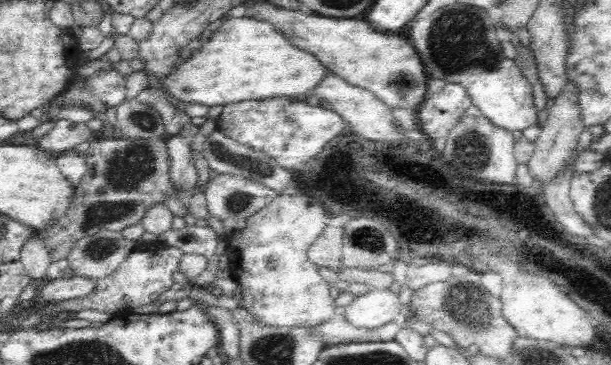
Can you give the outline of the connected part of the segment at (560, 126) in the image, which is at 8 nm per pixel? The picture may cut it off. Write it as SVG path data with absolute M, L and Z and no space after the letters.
M567 80L560 93L554 97L554 103L548 110L548 116L541 127L541 133L532 141L534 153L528 159L527 166L529 172L539 183L544 183L548 179L556 176L556 171L562 167L562 163L570 157L572 149L576 147L578 135L584 131L585 125L581 118L581 109L578 101L578 88L573 81Z

